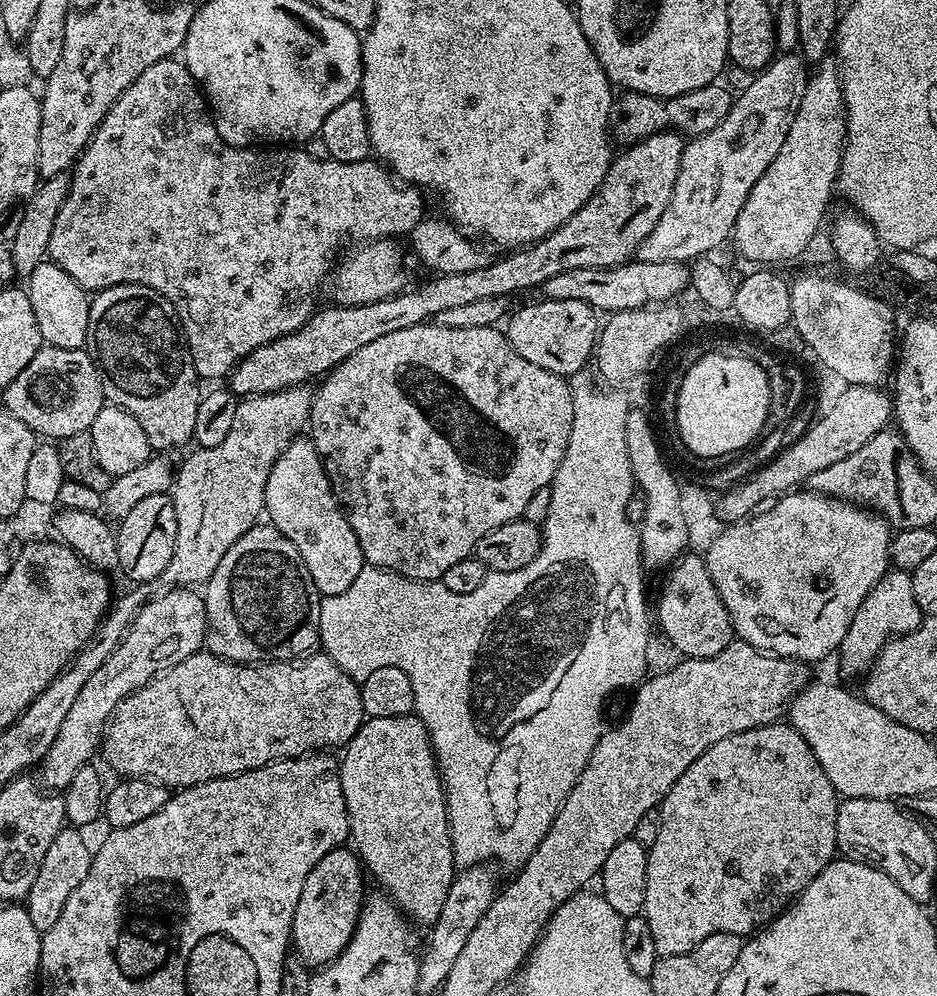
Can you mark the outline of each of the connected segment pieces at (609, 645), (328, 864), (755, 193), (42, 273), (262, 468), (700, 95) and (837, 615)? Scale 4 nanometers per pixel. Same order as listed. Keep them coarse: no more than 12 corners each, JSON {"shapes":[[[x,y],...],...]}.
{"shapes":[[[571,377],[529,565],[320,602],[414,686],[460,866],[523,865],[639,685],[630,404]],[[348,846],[310,870],[290,941],[305,965],[348,947],[366,872]],[[835,59],[740,211],[756,266],[812,244],[848,134]],[[59,266],[26,277],[41,341],[84,348],[89,293]],[[311,391],[246,396],[218,446],[197,447],[170,495],[162,580],[203,586],[261,519],[270,470]],[[720,82],[661,98],[630,91],[610,121],[620,146],[659,132],[685,138],[724,121]],[[811,490],[706,563],[737,637],[835,653],[890,528]]]}

